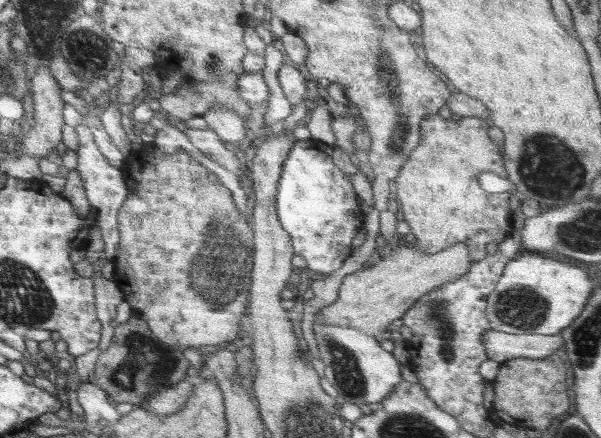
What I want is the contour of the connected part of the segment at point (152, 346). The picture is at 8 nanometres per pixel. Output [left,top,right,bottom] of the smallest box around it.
[90,316,189,406]

